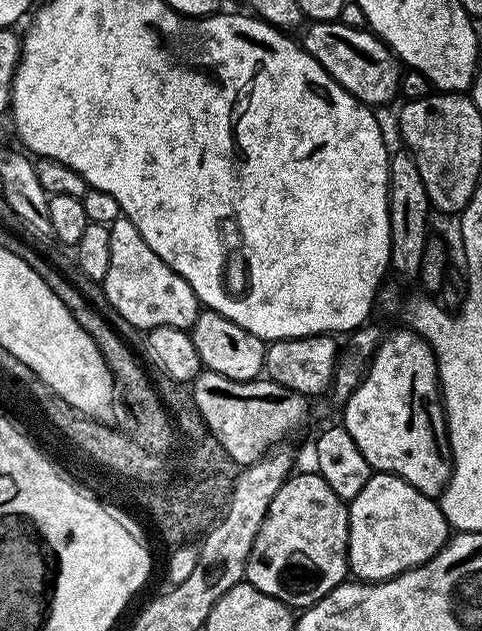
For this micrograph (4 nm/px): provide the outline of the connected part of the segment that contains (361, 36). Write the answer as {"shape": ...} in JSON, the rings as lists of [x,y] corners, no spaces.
{"shape":[[[339,21],[309,22],[307,26],[303,28],[304,51],[310,57],[314,57],[318,65],[322,65],[322,69],[326,69],[326,73],[334,77],[338,85],[342,85],[342,89],[346,89],[354,98],[373,109],[379,108],[379,103],[388,103],[392,98],[397,98],[402,74],[401,64],[387,45],[377,35],[373,35],[371,30],[359,31]]]}

